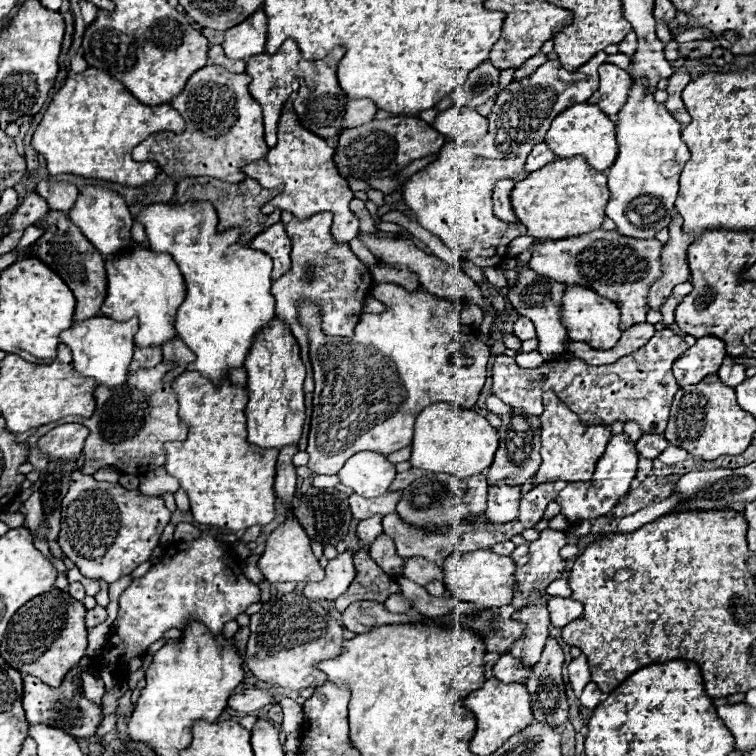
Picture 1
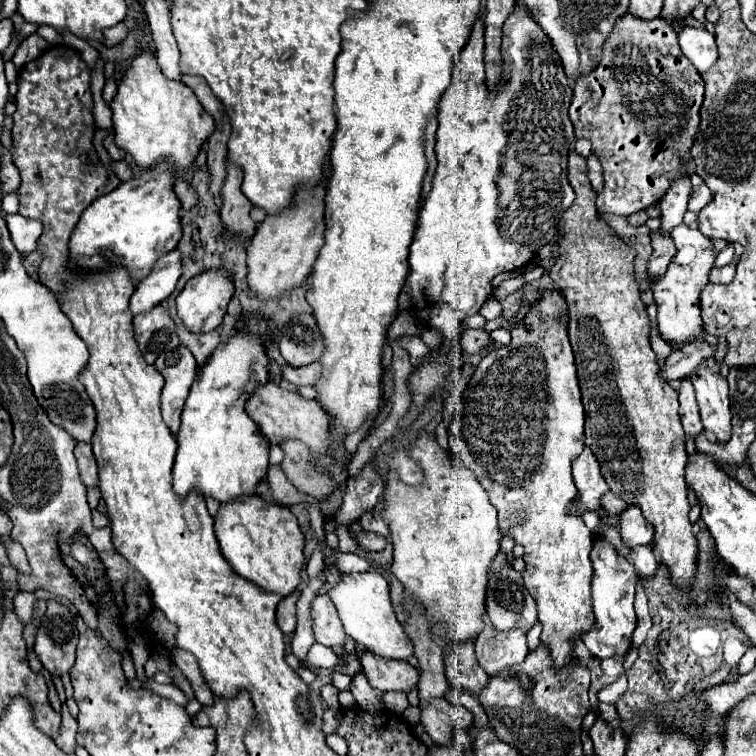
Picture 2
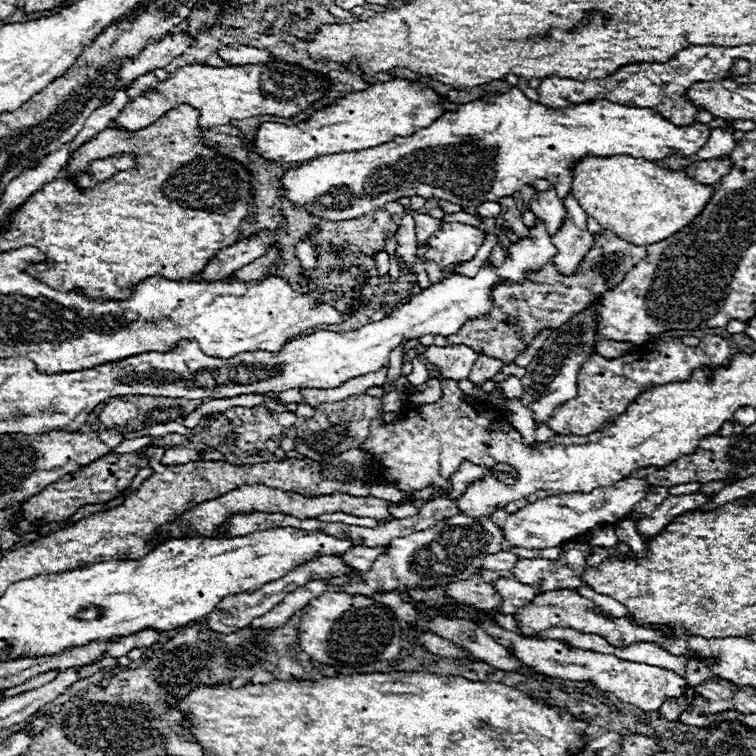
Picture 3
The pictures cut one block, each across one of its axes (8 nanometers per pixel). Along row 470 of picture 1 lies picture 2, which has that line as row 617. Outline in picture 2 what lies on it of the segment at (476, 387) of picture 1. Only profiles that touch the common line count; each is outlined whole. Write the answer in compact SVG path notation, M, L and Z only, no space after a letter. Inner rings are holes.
M318 596L312 602L312 626L314 626L314 638L318 644L324 646L336 646L344 644L344 628L338 620L338 612L334 604L330 604L328 596Z

